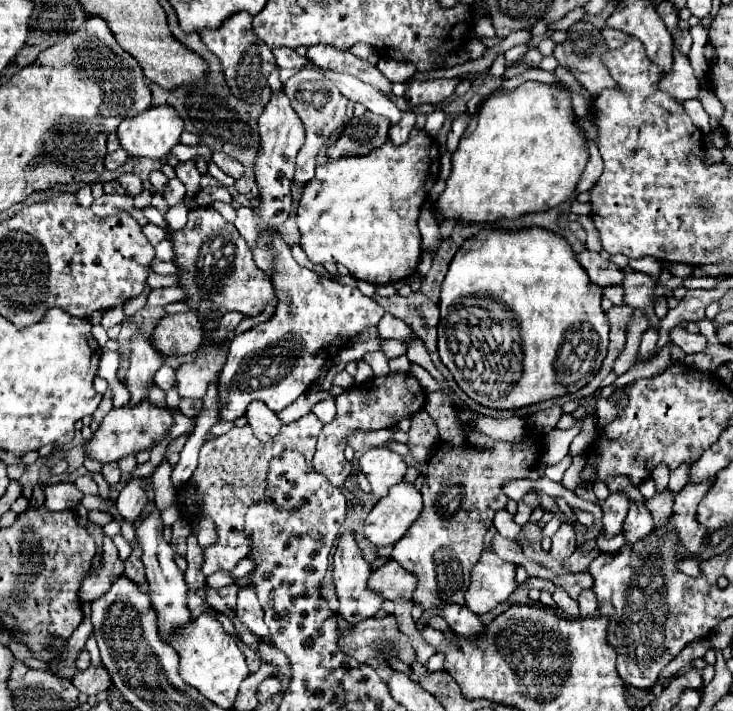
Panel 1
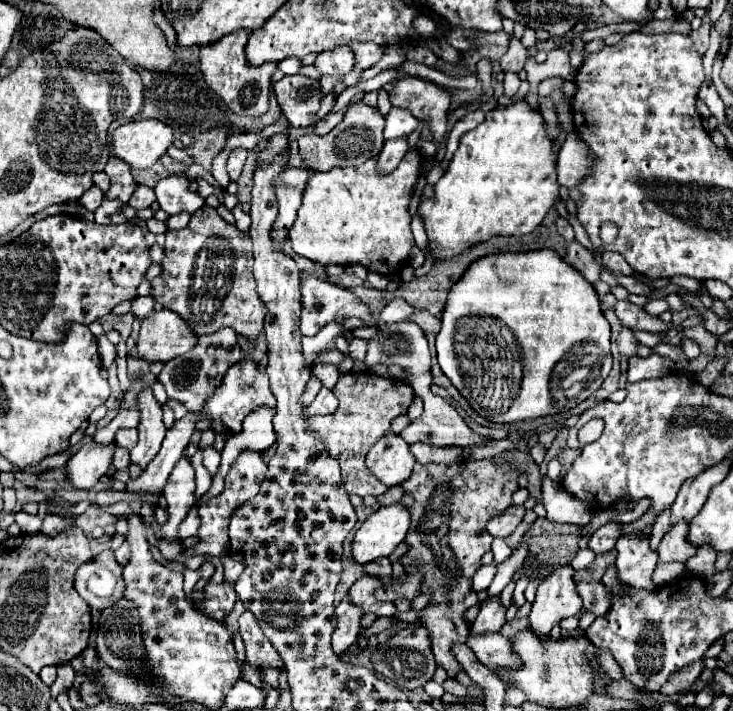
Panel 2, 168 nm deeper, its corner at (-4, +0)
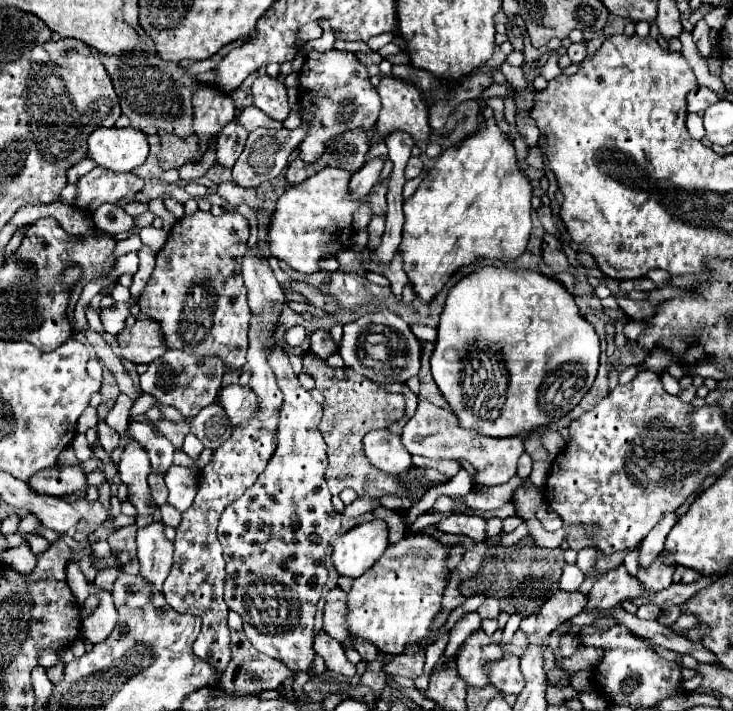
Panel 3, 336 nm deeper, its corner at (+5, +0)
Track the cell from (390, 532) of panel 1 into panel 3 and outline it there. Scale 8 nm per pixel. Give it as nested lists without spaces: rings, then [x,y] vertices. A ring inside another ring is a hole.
[[[373,518],[357,524],[349,532],[341,534],[333,544],[333,564],[341,576],[359,578],[369,570],[377,558],[389,546],[389,528],[381,518]]]

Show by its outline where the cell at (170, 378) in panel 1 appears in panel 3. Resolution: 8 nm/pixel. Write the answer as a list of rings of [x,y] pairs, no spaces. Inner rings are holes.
[[[143,392],[137,400],[135,400],[135,404],[133,404],[133,408],[131,408],[131,418],[133,416],[137,416],[137,414],[143,414],[143,412],[147,412],[149,408],[153,408],[157,404],[157,400],[155,400],[155,396],[153,394],[147,394],[147,392]]]

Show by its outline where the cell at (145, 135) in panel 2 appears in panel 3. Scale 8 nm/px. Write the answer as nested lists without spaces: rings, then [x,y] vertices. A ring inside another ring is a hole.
[[[99,126],[89,136],[89,158],[113,172],[133,172],[149,156],[147,134],[137,128]]]

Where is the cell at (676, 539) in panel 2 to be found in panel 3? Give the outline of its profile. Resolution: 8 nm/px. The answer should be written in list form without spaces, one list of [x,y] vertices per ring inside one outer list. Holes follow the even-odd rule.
[[[659,556],[659,558],[655,558],[655,562],[651,562],[651,566],[639,566],[637,578],[641,578],[641,582],[645,584],[645,588],[649,592],[659,592],[671,584],[673,570],[675,570],[675,566],[665,564]]]

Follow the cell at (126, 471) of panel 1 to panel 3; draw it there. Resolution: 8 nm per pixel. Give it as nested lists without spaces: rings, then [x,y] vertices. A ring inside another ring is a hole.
[[[119,394],[113,410],[107,414],[105,422],[111,430],[115,430],[119,436],[125,436],[125,430],[127,430],[127,422],[129,422],[129,410],[133,406],[133,400],[125,394]]]

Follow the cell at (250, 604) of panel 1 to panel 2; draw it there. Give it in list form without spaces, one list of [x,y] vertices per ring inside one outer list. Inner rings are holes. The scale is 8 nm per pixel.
[[[244,612],[240,616],[240,636],[246,646],[246,662],[254,668],[276,668],[282,670],[282,660],[272,648],[270,640],[260,630],[254,614]]]

